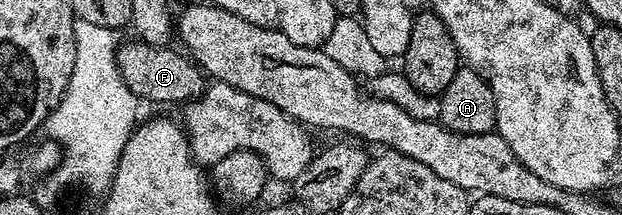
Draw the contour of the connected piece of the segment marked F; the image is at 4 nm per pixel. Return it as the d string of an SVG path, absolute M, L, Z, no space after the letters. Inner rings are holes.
M142 40L134 41L124 41L115 51L115 59L125 84L133 91L136 98L144 103L179 102L178 104L186 104L203 95L204 71L200 70L186 53L178 54L177 51L171 50L172 48L150 46Z

